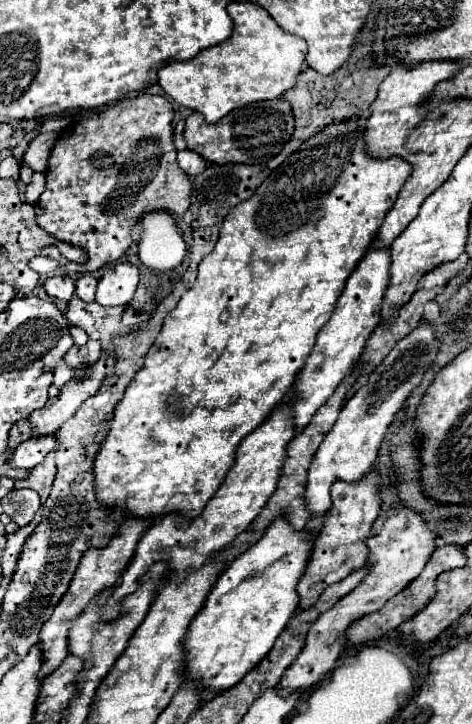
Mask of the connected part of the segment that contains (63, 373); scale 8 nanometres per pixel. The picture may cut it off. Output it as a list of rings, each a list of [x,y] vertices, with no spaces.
[[[62,363],[62,367],[58,367],[58,371],[54,371],[56,375],[54,375],[54,385],[56,387],[64,387],[66,383],[70,383],[72,381],[72,371],[70,371],[70,367],[66,365],[66,363]]]

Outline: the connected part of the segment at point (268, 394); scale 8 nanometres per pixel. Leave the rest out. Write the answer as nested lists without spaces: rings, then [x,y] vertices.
[[[338,121],[338,123],[326,125],[320,133],[304,141],[302,147],[296,153],[292,153],[278,169],[274,169],[250,199],[238,203],[226,215],[214,251],[208,257],[204,257],[202,263],[198,265],[198,279],[194,287],[180,297],[178,305],[164,319],[162,331],[146,355],[144,367],[136,373],[136,377],[132,379],[132,383],[124,393],[124,399],[114,409],[112,427],[94,461],[96,495],[102,501],[102,505],[124,507],[128,515],[134,515],[134,513],[154,515],[154,519],[166,515],[166,511],[186,511],[186,515],[190,515],[190,511],[198,511],[198,507],[202,507],[206,499],[214,497],[214,491],[218,491],[226,473],[234,465],[238,443],[250,431],[254,431],[258,423],[264,423],[266,415],[284,399],[286,393],[292,391],[294,379],[298,371],[304,367],[306,359],[310,357],[318,331],[330,319],[336,307],[338,295],[342,295],[342,287],[350,277],[350,271],[354,271],[354,267],[358,265],[358,259],[362,259],[362,251],[366,251],[366,247],[372,245],[382,225],[382,219],[386,217],[386,211],[390,211],[390,207],[394,205],[394,199],[398,197],[398,191],[402,189],[402,185],[412,173],[412,165],[400,157],[386,157],[386,159],[372,157],[366,151],[364,135],[366,135],[366,129],[358,121]]]

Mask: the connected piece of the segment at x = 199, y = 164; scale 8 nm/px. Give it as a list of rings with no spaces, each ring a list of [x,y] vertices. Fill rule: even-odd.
[[[180,129],[176,131],[176,149],[178,149],[178,165],[180,165],[180,169],[182,169],[186,175],[196,177],[196,175],[200,175],[200,173],[206,169],[206,161],[204,161],[196,151],[190,151],[190,149],[186,147]]]

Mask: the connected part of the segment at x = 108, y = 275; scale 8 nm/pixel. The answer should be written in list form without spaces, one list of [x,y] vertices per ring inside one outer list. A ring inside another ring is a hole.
[[[128,261],[116,263],[98,281],[96,303],[100,305],[128,305],[138,287],[138,269]]]

